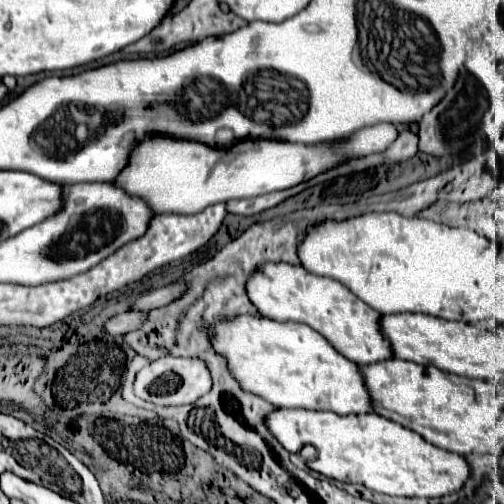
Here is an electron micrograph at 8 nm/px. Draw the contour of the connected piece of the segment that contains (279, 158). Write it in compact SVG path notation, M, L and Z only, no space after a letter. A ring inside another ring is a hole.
M375 124L347 136L343 142L289 144L275 140L243 140L227 150L209 148L205 144L187 140L149 138L135 148L129 166L115 182L129 194L147 200L155 214L197 214L217 202L227 202L233 198L257 198L287 190L349 160L381 154L397 136L399 132L393 124Z

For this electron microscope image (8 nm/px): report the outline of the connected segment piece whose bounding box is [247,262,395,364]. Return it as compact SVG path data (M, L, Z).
M265 264L247 282L247 292L257 310L277 322L299 322L307 324L319 334L323 334L343 356L355 364L375 364L395 358L391 342L379 328L381 314L371 310L363 300L355 298L351 290L331 278L315 276L303 266L291 264Z

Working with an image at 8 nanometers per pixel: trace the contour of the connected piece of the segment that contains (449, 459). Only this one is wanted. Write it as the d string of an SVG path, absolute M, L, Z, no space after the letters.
M279 408L269 414L267 426L289 452L299 452L307 444L313 446L317 458L307 462L311 470L333 480L363 484L389 496L441 498L459 492L471 476L471 466L463 456L437 448L409 428L379 414L339 416L335 412Z

